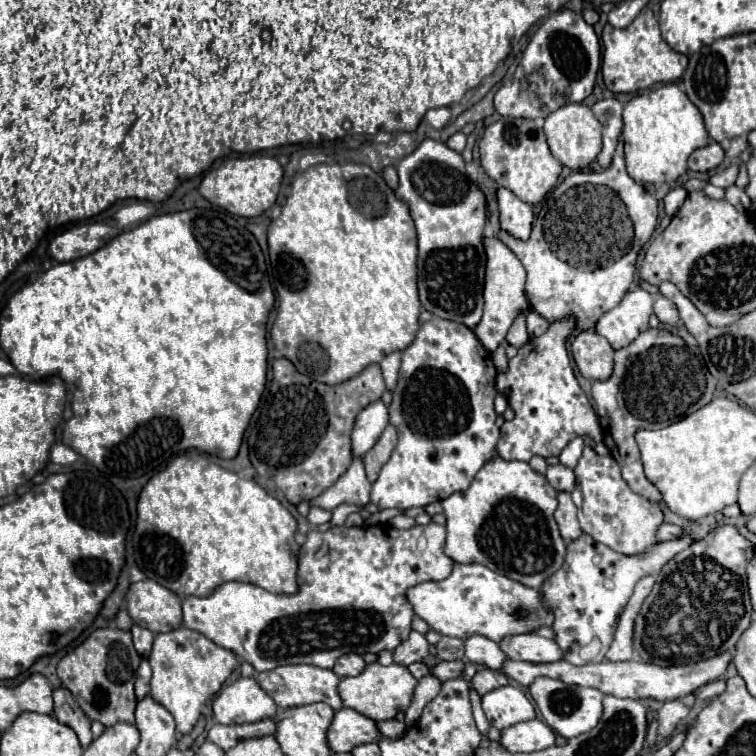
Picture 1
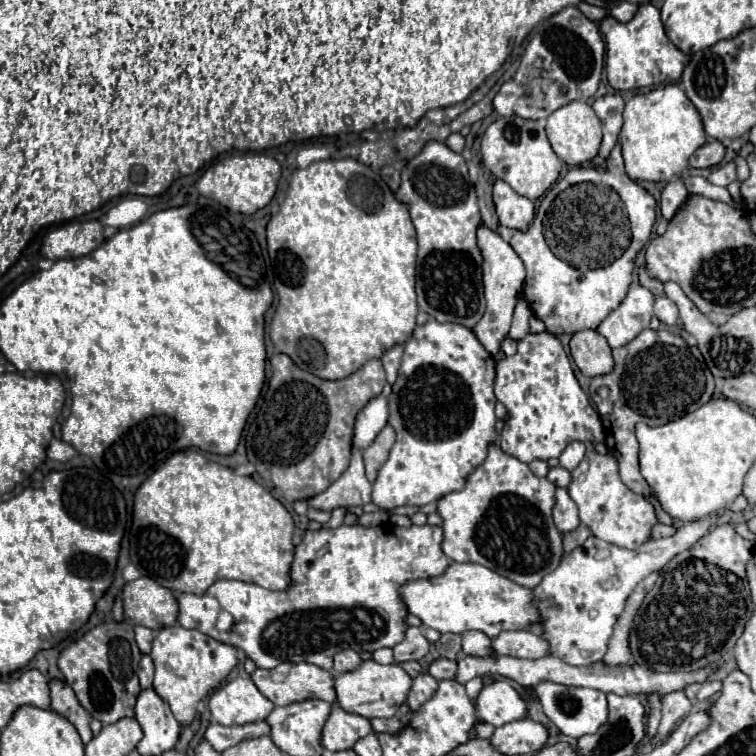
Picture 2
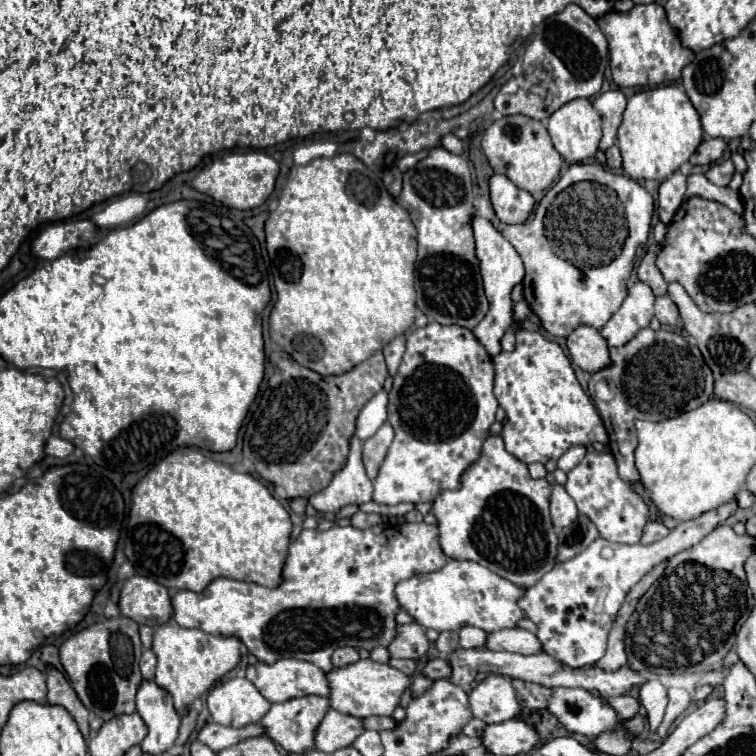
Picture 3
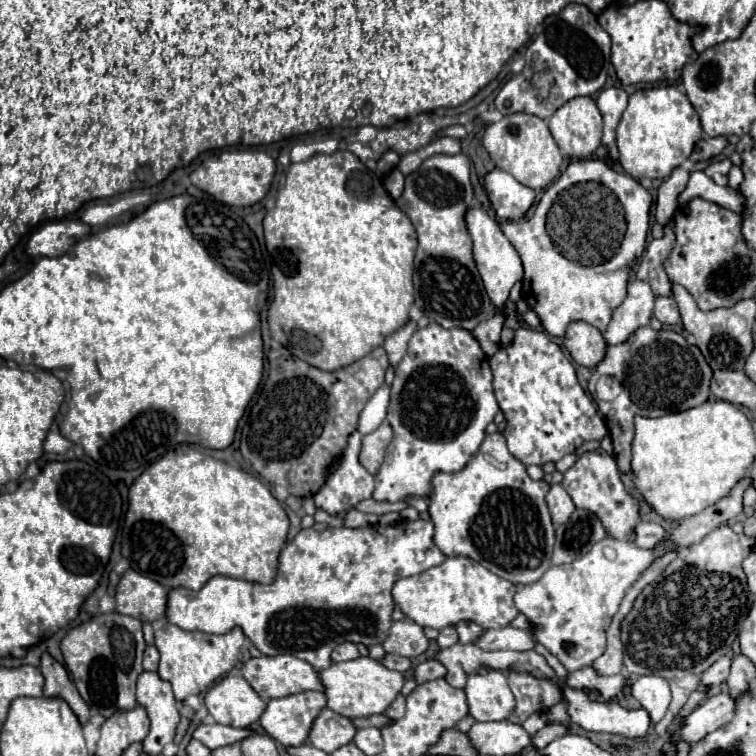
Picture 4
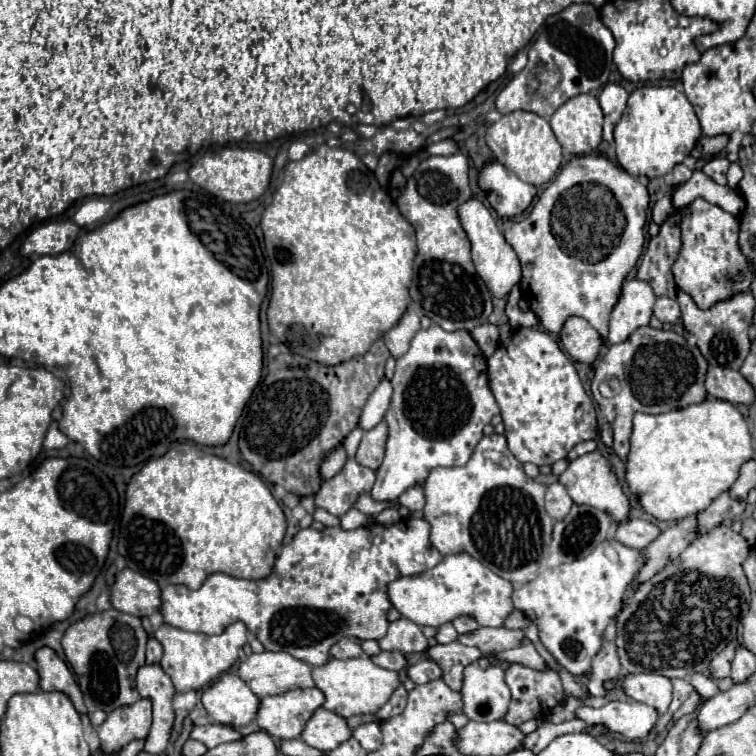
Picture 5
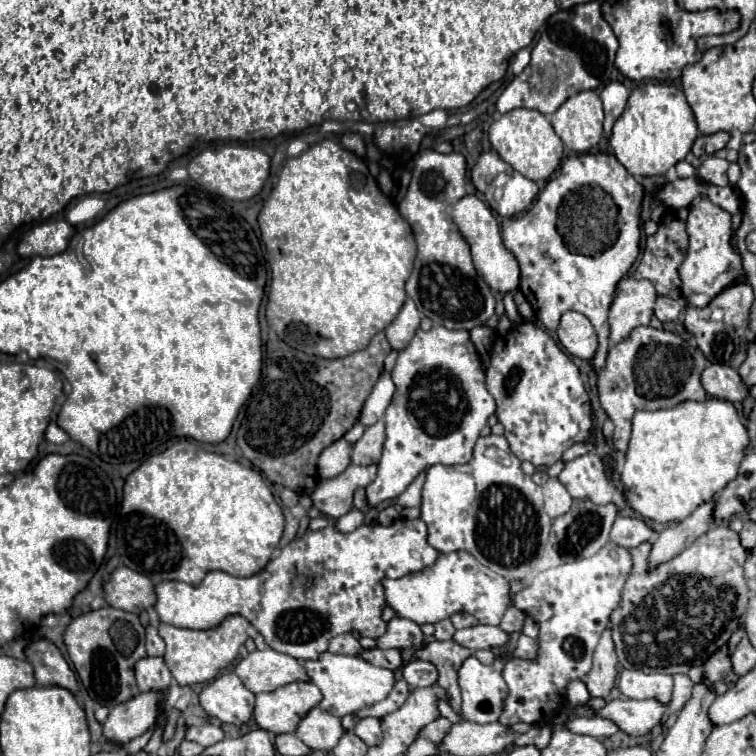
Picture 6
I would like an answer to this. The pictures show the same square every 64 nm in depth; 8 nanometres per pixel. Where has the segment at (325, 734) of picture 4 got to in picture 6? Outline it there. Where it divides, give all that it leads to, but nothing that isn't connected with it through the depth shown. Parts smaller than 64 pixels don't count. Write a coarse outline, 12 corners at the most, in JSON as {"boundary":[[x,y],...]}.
{"boundary":[[312,708],[294,734],[312,750],[332,750],[340,718]]}

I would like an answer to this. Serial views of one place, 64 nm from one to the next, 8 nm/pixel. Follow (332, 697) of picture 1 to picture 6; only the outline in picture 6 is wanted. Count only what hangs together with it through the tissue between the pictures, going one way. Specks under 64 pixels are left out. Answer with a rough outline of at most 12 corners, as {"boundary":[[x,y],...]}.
{"boundary":[[250,652],[234,672],[254,694],[308,680],[300,660]]}

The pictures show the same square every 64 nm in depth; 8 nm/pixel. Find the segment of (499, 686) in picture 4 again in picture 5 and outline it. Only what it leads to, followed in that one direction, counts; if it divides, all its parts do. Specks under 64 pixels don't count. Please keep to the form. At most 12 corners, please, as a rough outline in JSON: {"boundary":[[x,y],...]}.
{"boundary":[[498,664],[464,668],[462,712],[500,720],[510,688]]}

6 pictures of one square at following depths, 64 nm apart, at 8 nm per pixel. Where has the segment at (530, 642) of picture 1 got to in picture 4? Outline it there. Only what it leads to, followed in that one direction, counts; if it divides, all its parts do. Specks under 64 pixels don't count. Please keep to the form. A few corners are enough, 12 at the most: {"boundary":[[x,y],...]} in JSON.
{"boundary":[[512,626],[484,630],[482,650],[534,648],[532,632]]}

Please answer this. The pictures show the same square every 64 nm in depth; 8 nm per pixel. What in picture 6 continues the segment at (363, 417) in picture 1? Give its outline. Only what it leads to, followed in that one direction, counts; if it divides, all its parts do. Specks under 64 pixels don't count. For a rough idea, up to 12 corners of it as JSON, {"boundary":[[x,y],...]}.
{"boundary":[[382,372],[370,392],[360,422],[372,426],[384,416],[394,382]]}

